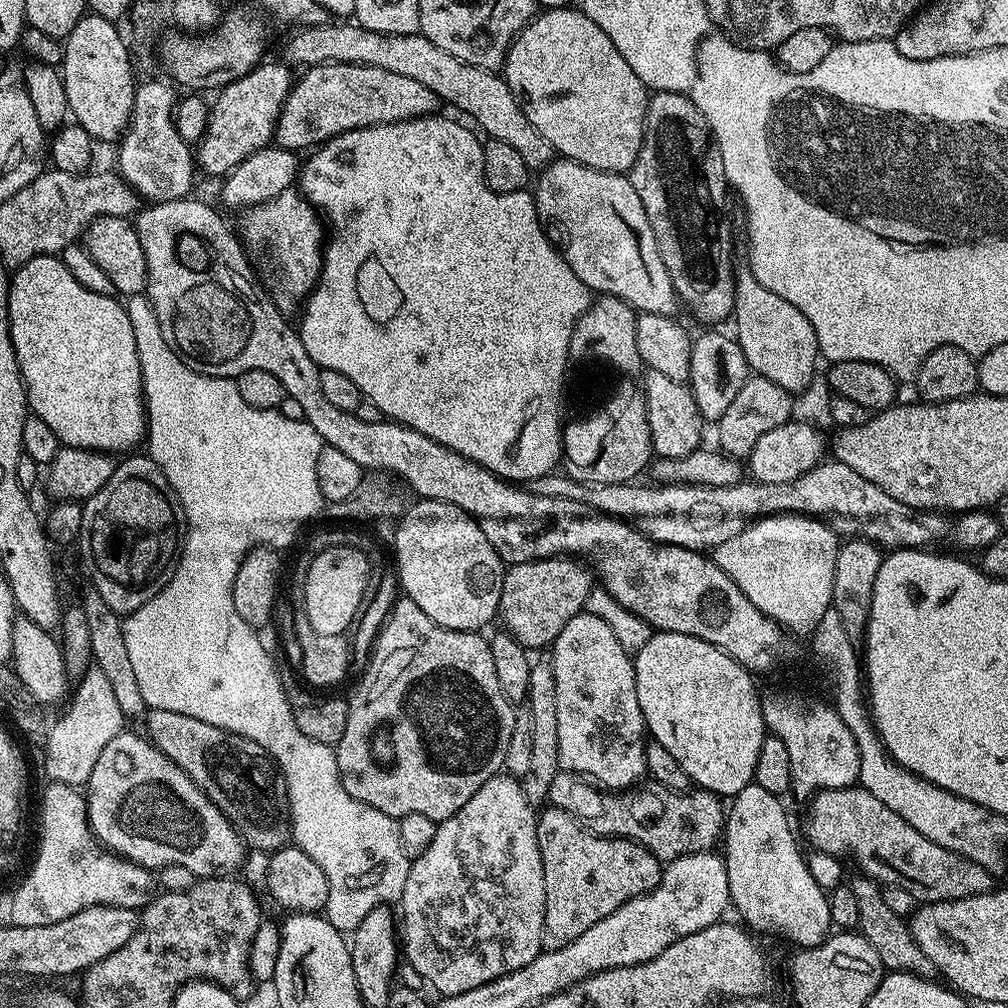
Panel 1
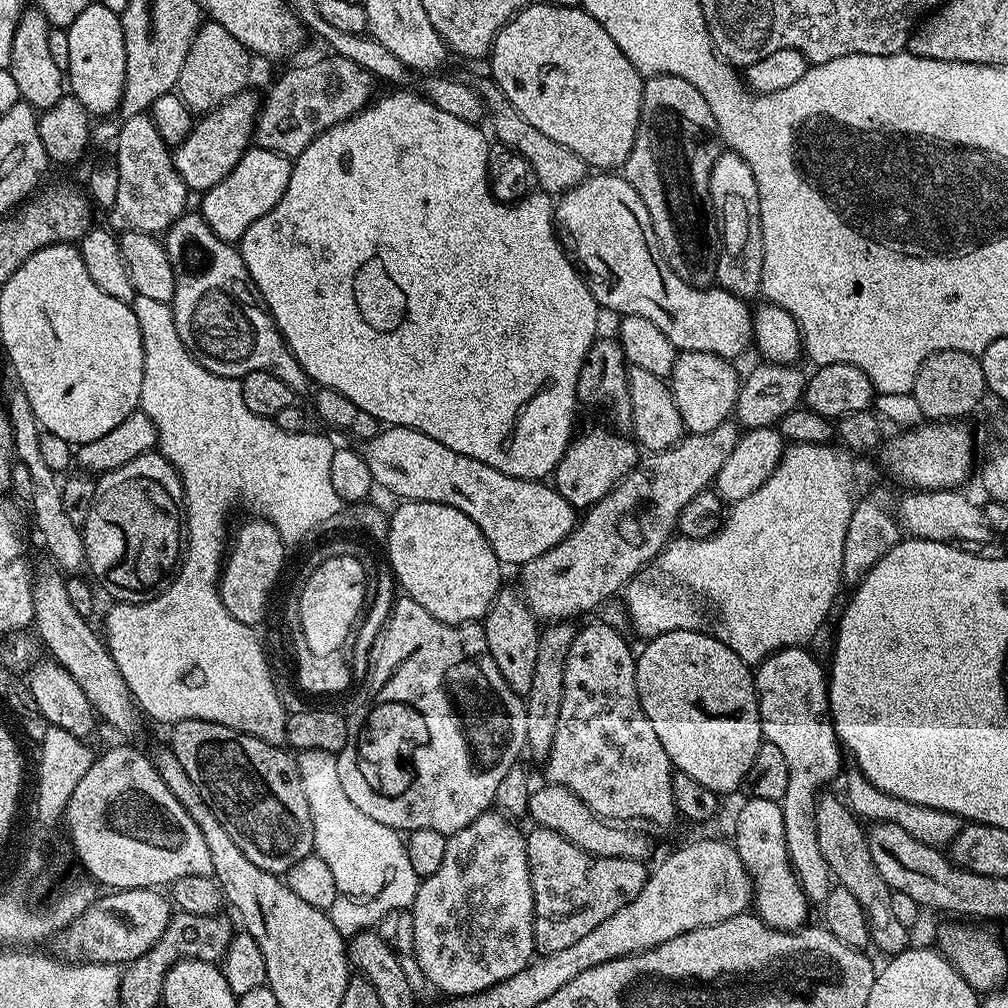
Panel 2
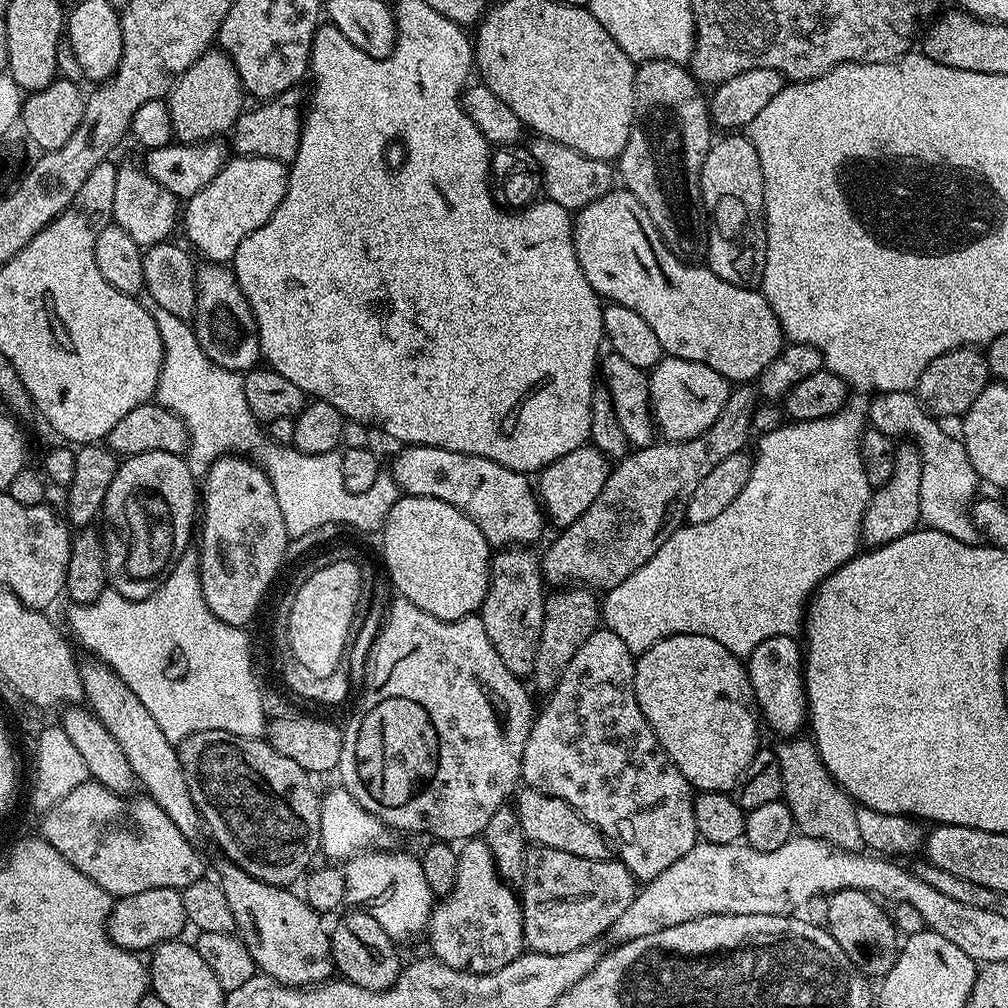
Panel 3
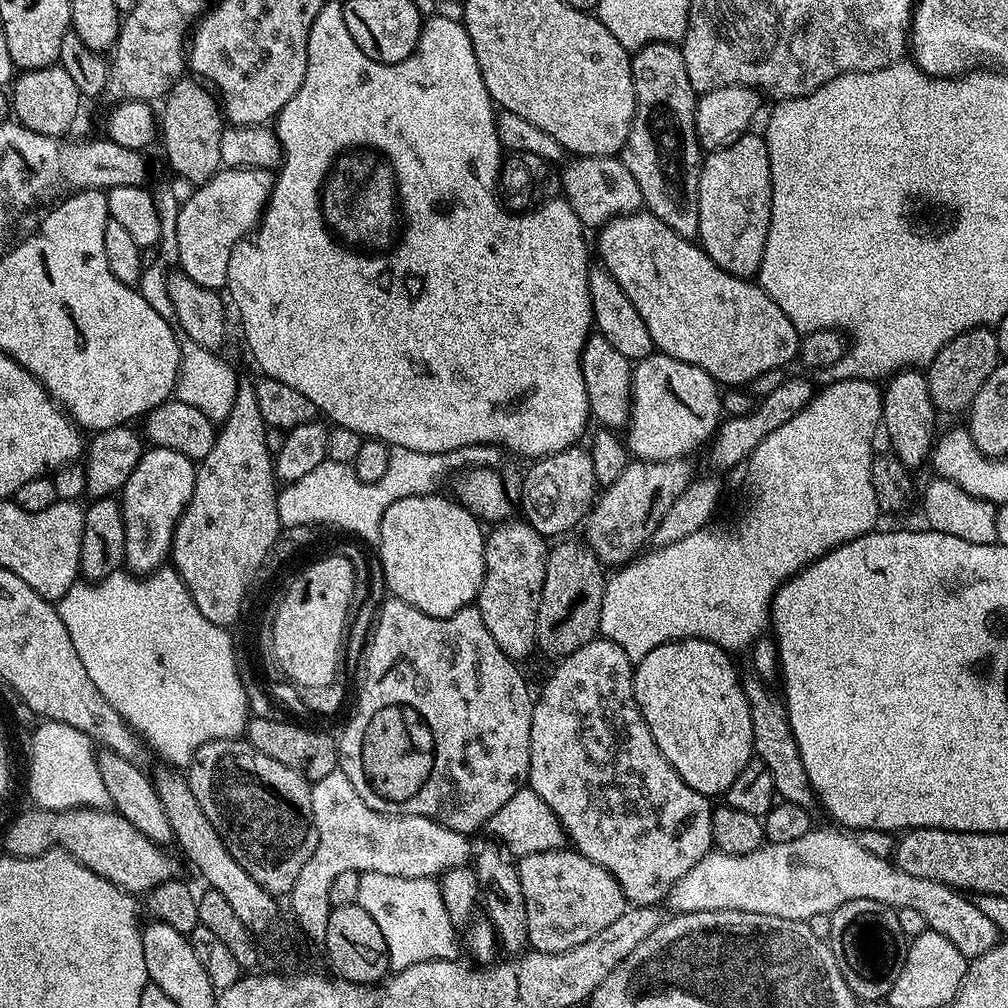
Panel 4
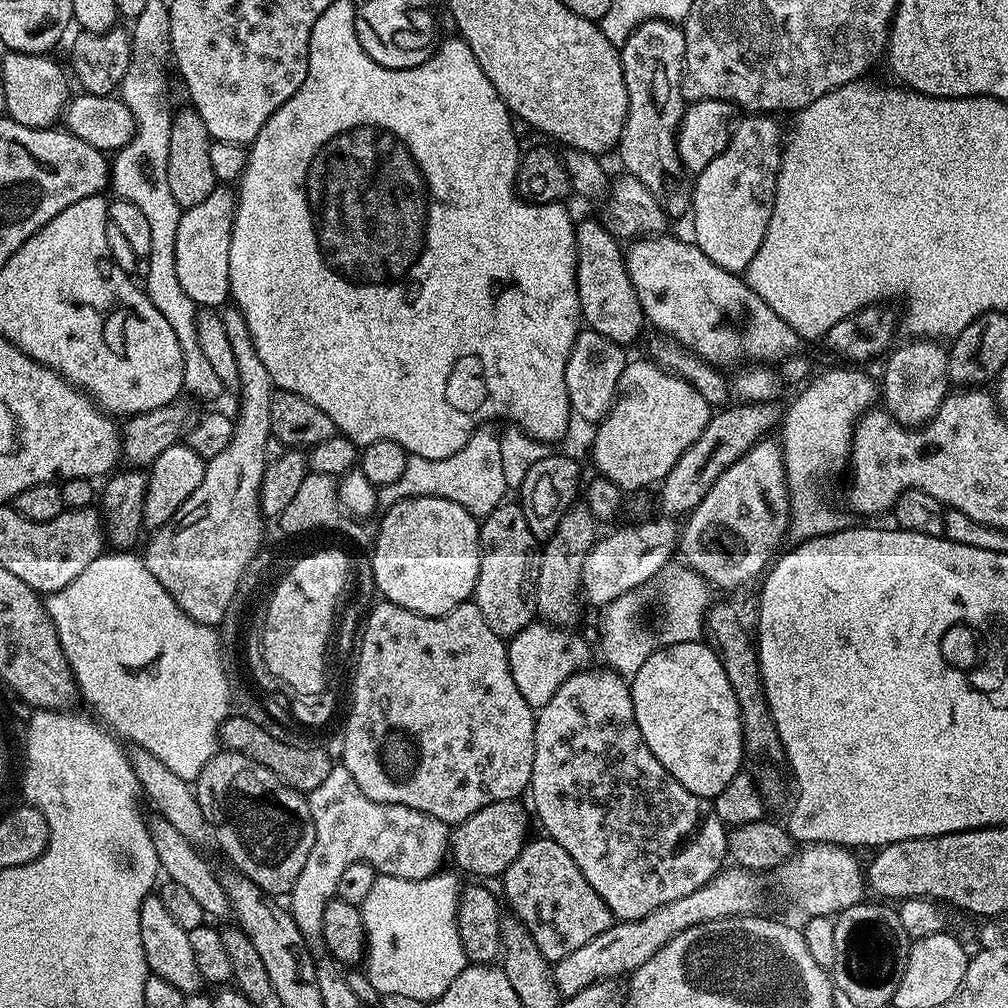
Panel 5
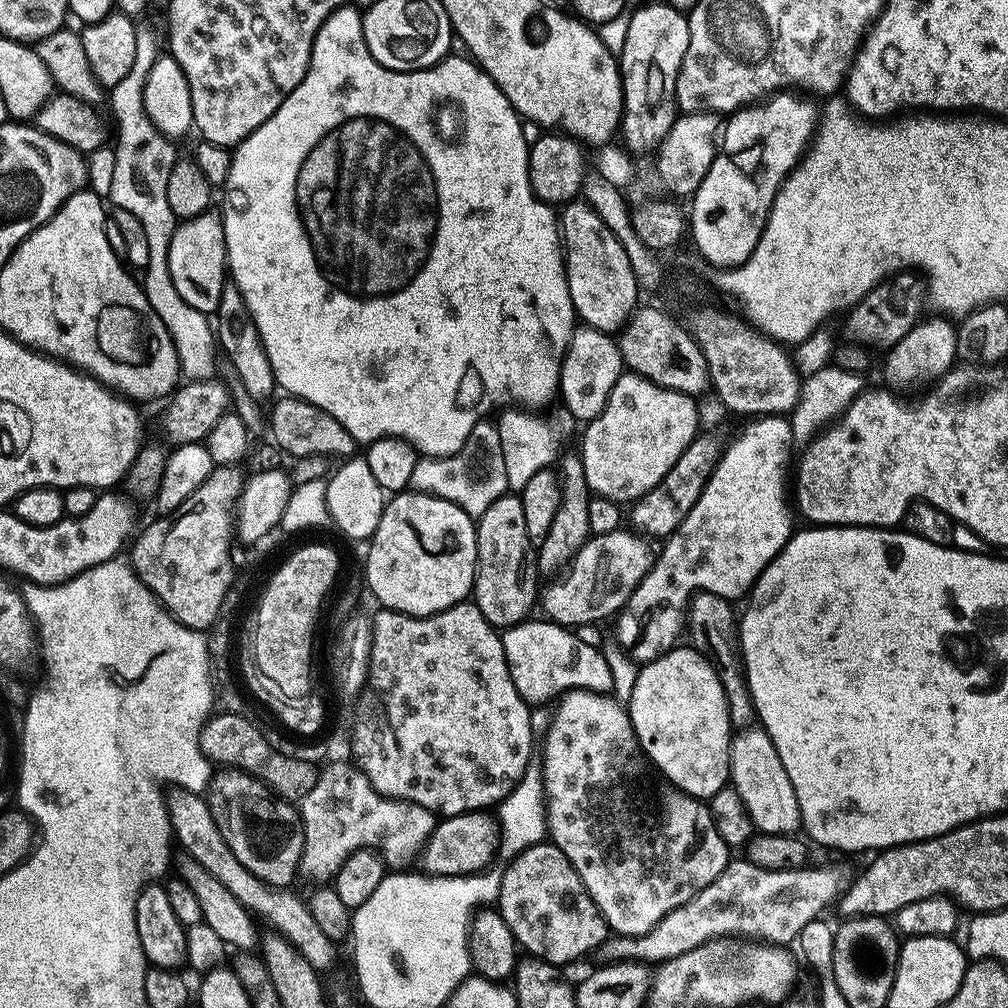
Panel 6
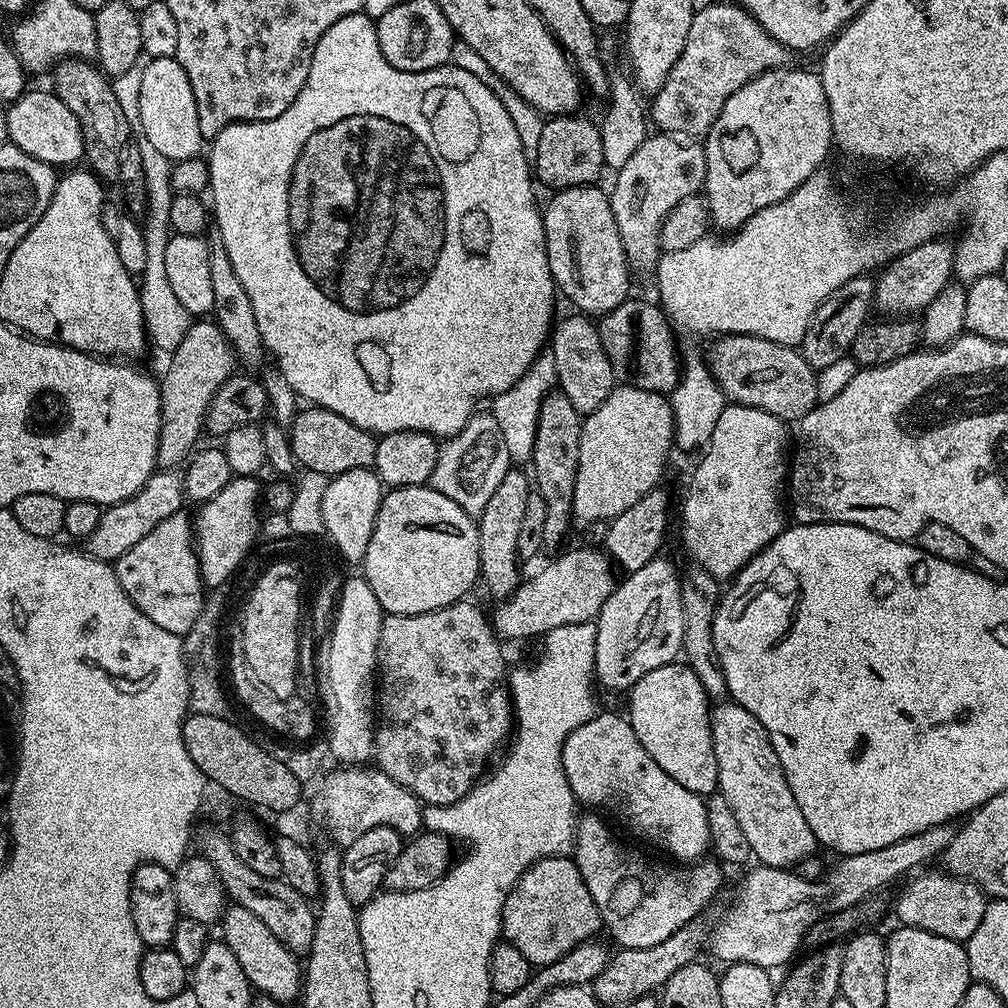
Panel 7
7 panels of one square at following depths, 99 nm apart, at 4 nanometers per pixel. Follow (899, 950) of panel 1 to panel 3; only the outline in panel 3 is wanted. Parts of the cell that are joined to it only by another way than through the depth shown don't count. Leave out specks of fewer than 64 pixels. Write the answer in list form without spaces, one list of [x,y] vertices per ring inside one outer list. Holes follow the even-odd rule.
[[[781,739],[781,744],[774,748],[778,766],[782,770],[782,799],[792,811],[793,825],[798,829],[799,835],[824,840],[844,852],[860,852],[864,843],[862,834],[858,831],[857,801],[828,773],[828,768],[811,739],[800,739]]]

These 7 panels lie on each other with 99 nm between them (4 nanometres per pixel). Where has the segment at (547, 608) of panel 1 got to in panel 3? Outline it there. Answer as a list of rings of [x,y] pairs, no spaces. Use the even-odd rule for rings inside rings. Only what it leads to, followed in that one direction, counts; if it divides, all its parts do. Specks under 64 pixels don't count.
[[[739,383],[729,391],[722,414],[703,436],[680,441],[662,440],[649,447],[635,449],[619,461],[611,469],[595,502],[572,524],[563,527],[544,556],[541,555],[541,576],[544,577],[545,583],[554,588],[575,584],[607,590],[625,581],[639,566],[645,565],[657,553],[662,542],[681,527],[685,519],[685,506],[690,495],[698,488],[698,483],[702,482],[718,463],[746,446],[744,444],[752,434],[752,414],[757,403],[757,389],[751,383]]]

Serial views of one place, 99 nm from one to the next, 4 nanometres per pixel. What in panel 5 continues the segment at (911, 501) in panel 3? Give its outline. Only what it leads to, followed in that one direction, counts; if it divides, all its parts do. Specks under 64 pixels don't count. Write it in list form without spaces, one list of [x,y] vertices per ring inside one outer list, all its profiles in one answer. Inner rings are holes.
[[[912,338],[904,344],[893,347],[887,353],[884,364],[884,377],[879,377],[878,388],[882,393],[882,404],[890,415],[900,423],[903,428],[918,428],[928,423],[938,414],[942,402],[949,394],[950,381],[948,379],[948,348],[943,343],[927,338]]]

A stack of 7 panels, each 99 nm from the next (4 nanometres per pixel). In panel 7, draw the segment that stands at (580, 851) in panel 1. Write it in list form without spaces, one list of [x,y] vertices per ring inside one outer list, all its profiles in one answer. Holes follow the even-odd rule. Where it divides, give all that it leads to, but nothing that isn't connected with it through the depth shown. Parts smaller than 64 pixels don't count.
[[[561,854],[544,856],[524,869],[521,876],[516,879],[516,885],[508,892],[500,915],[500,926],[503,939],[507,943],[513,944],[532,965],[543,966],[558,962],[558,958],[562,958],[579,944],[591,941],[595,937],[592,935],[598,930],[601,931],[602,921],[594,898],[590,898],[590,890],[586,890],[586,882],[582,882],[582,874],[575,859]]]

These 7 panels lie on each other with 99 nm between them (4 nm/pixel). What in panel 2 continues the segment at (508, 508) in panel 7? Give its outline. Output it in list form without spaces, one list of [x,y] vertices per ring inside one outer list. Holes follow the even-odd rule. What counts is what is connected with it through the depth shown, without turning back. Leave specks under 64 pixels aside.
[[[504,586],[496,593],[494,602],[484,616],[482,627],[486,634],[486,646],[490,646],[490,655],[498,665],[498,670],[502,670],[506,686],[510,686],[510,690],[518,695],[527,697],[534,679],[534,665],[538,663],[538,642],[542,628],[521,593],[515,587],[512,588]]]

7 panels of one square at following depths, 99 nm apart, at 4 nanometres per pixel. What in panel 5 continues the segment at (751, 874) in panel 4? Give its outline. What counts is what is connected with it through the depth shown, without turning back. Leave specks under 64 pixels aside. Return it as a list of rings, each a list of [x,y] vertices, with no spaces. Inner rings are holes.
[[[810,844],[801,847],[778,869],[780,888],[792,904],[797,904],[805,917],[835,917],[842,910],[861,903],[866,896],[866,872],[849,849],[838,844]]]

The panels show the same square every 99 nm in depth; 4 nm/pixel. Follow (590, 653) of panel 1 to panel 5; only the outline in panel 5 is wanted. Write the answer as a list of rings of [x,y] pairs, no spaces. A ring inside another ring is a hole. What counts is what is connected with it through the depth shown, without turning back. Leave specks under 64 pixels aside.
[[[607,666],[589,667],[585,671],[575,672],[563,682],[557,693],[550,698],[536,712],[536,741],[534,742],[534,770],[532,771],[532,783],[530,785],[530,796],[532,792],[532,804],[536,807],[536,816],[540,819],[540,824],[545,828],[547,839],[558,842],[570,858],[582,870],[586,882],[594,886],[594,890],[606,902],[608,909],[612,911],[613,917],[617,921],[621,920],[641,920],[646,918],[658,906],[666,906],[674,902],[674,898],[686,898],[686,894],[694,894],[702,886],[706,886],[726,864],[728,856],[728,832],[726,825],[718,818],[716,806],[713,801],[698,794],[690,794],[686,786],[682,786],[654,758],[650,746],[642,738],[642,730],[638,730],[638,722],[634,718],[634,702],[632,701],[632,689],[629,681],[625,677],[619,676],[615,671]]]

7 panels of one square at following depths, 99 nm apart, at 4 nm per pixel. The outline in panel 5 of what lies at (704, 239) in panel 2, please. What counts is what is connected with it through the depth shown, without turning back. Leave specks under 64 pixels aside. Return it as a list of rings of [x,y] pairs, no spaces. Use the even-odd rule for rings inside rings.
[[[647,20],[629,34],[619,53],[628,95],[628,117],[618,145],[623,171],[638,178],[658,198],[658,206],[662,206],[668,217],[687,217],[692,206],[693,185],[676,149],[676,135],[680,133],[680,119],[686,107],[682,94],[684,29],[670,20]]]

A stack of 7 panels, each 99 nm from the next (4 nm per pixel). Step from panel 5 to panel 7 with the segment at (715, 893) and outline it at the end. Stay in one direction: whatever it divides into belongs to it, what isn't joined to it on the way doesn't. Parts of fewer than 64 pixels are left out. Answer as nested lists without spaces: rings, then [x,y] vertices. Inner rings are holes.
[[[951,823],[939,824],[890,846],[882,846],[882,850],[841,855],[837,859],[840,861],[827,869],[822,882],[807,881],[787,868],[749,867],[728,912],[728,921],[712,932],[712,952],[723,962],[750,962],[754,966],[777,970],[793,959],[791,956],[799,950],[800,943],[805,943],[811,928],[825,919],[827,908],[829,913],[835,914],[865,903],[879,888],[894,883],[899,876],[907,877],[926,860],[939,857],[955,837],[956,828]]]

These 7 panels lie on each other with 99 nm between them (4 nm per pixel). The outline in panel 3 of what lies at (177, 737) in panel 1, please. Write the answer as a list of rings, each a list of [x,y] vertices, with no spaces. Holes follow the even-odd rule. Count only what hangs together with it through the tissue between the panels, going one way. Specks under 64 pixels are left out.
[[[226,730],[190,734],[179,741],[178,751],[186,786],[190,786],[203,827],[212,831],[217,846],[228,855],[225,857],[262,882],[295,885],[295,880],[299,881],[309,871],[320,846],[320,796],[309,772],[302,770],[298,762],[278,754],[267,739],[239,736]]]

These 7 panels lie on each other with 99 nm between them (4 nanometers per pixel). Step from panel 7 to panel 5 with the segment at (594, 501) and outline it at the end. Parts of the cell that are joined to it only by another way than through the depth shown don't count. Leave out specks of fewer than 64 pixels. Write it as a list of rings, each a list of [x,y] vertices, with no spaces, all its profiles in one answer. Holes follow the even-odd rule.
[[[629,359],[622,370],[622,378],[618,378],[616,401],[603,420],[599,421],[596,437],[592,440],[592,456],[596,459],[595,471],[610,482],[614,482],[625,493],[632,494],[639,488],[659,485],[664,475],[671,470],[674,462],[686,454],[690,446],[706,430],[709,420],[714,415],[713,405],[702,398],[702,394],[690,382],[681,376],[667,372],[651,359]]]

